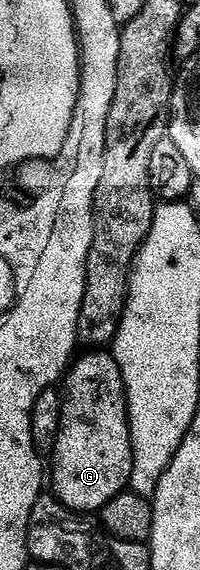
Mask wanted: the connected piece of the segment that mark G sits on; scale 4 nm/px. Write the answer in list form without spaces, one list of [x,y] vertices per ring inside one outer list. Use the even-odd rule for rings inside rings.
[[[73,386],[68,393],[70,401],[67,401],[67,409],[60,418],[59,435],[56,438],[53,457],[55,463],[50,463],[49,478],[55,481],[54,493],[60,502],[68,510],[76,512],[99,512],[103,506],[109,504],[119,494],[128,489],[131,481],[131,426],[127,423],[127,412],[121,412],[117,402],[117,418],[91,418],[93,404],[99,406],[99,400],[91,400],[93,388]]]

